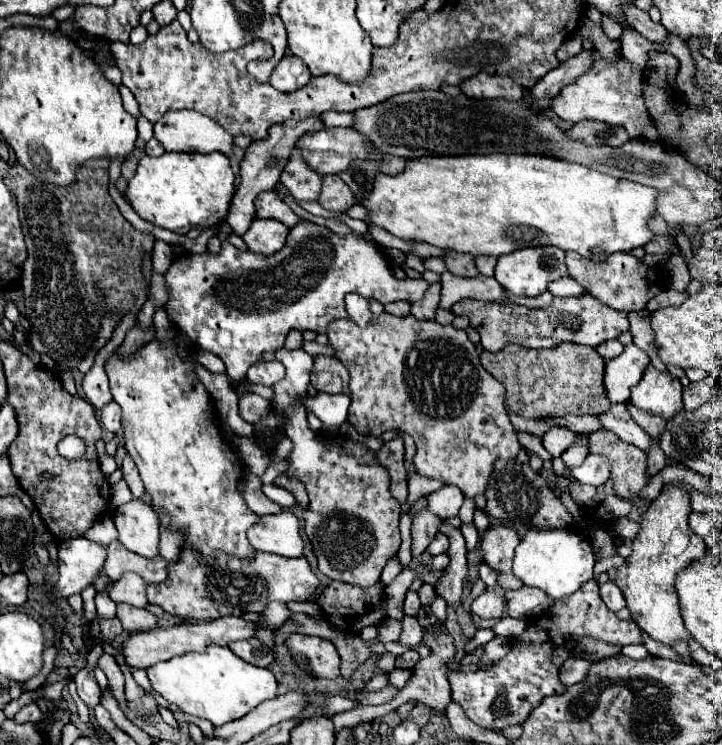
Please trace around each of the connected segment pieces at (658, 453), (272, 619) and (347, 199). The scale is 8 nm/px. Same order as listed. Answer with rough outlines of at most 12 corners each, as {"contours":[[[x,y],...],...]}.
{"contours":[[[658,443],[650,447],[648,475],[652,477],[666,465],[666,455]],[[270,603],[264,623],[282,625],[292,613],[284,603]],[[338,175],[322,177],[318,203],[346,213],[354,193]]]}

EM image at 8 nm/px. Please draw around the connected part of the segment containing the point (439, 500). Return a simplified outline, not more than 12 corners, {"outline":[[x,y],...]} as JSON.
{"outline":[[454,485],[430,493],[428,509],[450,519],[458,515],[464,495]]}

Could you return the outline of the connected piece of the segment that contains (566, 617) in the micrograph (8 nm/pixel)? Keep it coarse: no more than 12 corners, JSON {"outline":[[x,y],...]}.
{"outline":[[584,583],[488,671],[450,671],[452,701],[484,729],[560,695],[578,641],[642,643]]}

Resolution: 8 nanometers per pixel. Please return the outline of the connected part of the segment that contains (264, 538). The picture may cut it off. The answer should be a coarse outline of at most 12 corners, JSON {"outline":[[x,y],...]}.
{"outline":[[262,515],[246,535],[256,551],[300,557],[298,519]]}

